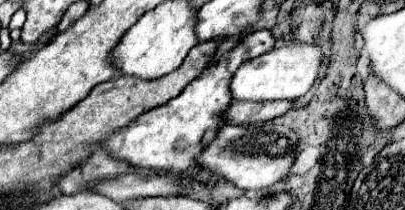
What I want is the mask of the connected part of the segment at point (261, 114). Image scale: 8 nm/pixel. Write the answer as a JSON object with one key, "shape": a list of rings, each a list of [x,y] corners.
{"shape":[[[233,100],[225,118],[229,124],[253,124],[267,122],[287,114],[295,106],[295,100],[267,100],[267,102],[237,102]]]}

